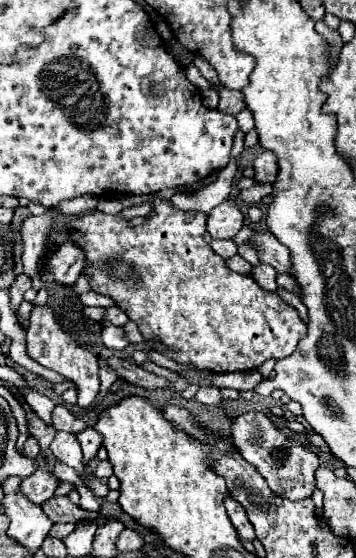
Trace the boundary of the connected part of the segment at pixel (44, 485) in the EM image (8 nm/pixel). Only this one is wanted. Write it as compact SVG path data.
M38 468L32 476L24 478L20 486L22 494L36 504L44 504L46 500L50 500L56 488L58 488L58 480L52 476L52 472L42 468Z

